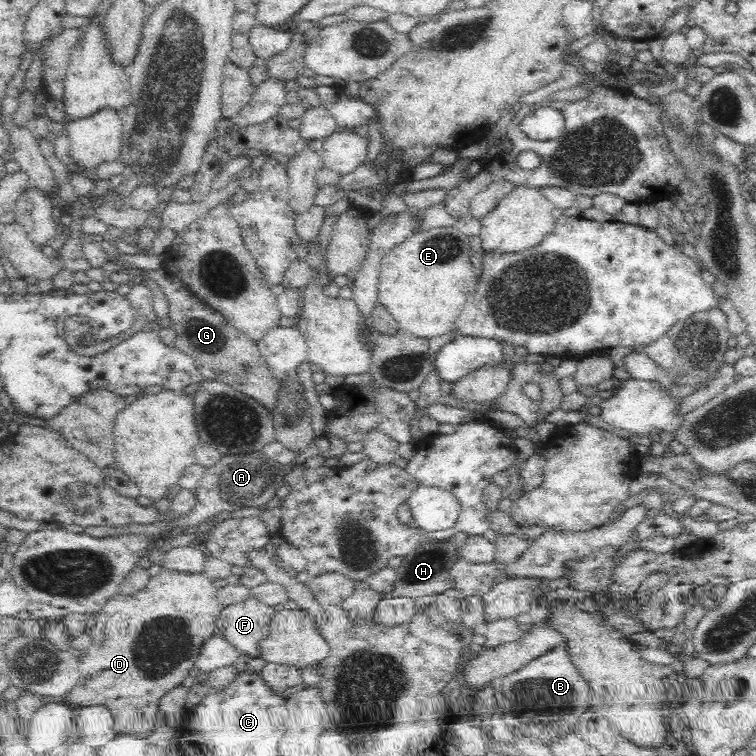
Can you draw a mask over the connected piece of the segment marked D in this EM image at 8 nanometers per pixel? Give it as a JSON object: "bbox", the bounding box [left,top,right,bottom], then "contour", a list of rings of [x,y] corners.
{"bbox":[64,568,223,738],"contour":[[[163,568],[159,574],[151,577],[146,586],[142,588],[134,598],[126,598],[126,600],[124,600],[124,597],[121,597],[120,593],[110,597],[108,603],[99,612],[95,613],[96,625],[90,636],[91,643],[89,644],[89,648],[82,651],[79,657],[80,682],[75,684],[74,688],[64,697],[64,702],[73,707],[104,706],[112,713],[116,735],[134,734],[139,738],[148,737],[153,730],[156,730],[155,727],[158,721],[156,718],[156,710],[160,699],[168,694],[170,690],[181,686],[186,677],[189,676],[190,670],[195,666],[202,646],[210,640],[210,638],[213,638],[219,630],[217,617],[223,608],[216,597],[217,588],[214,587],[212,583],[213,580],[208,578],[204,572],[186,574]]]}

